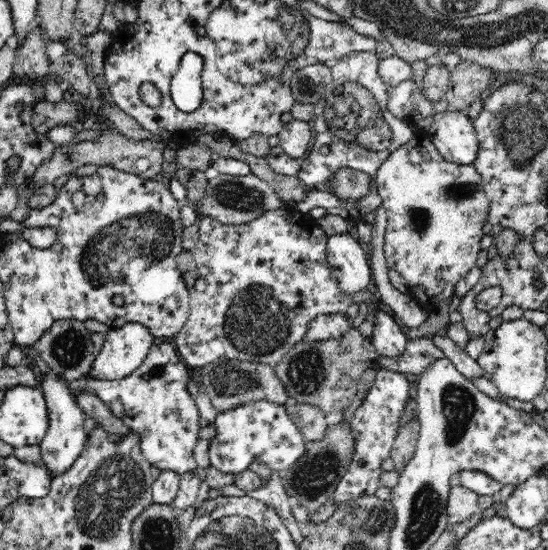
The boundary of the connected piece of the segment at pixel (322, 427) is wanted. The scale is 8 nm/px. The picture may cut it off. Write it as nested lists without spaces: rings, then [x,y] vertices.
[[[296,403],[286,407],[289,417],[299,426],[305,442],[319,442],[327,438],[326,413],[317,406]]]

